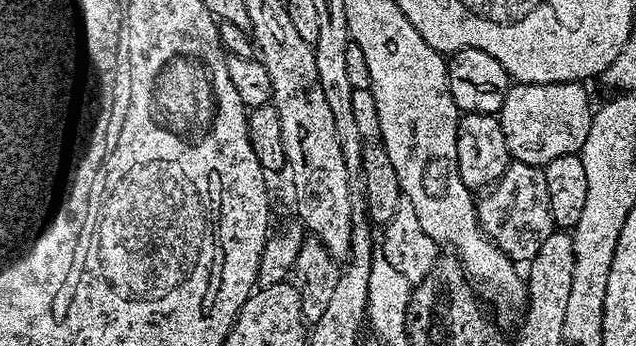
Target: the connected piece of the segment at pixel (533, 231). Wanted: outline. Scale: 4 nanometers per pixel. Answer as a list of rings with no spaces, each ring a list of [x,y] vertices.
[[[513,161],[490,188],[479,195],[475,205],[480,229],[505,259],[512,261],[513,258],[521,264],[531,262],[542,246],[542,240],[554,233],[550,200],[546,192],[546,176],[539,166]]]

